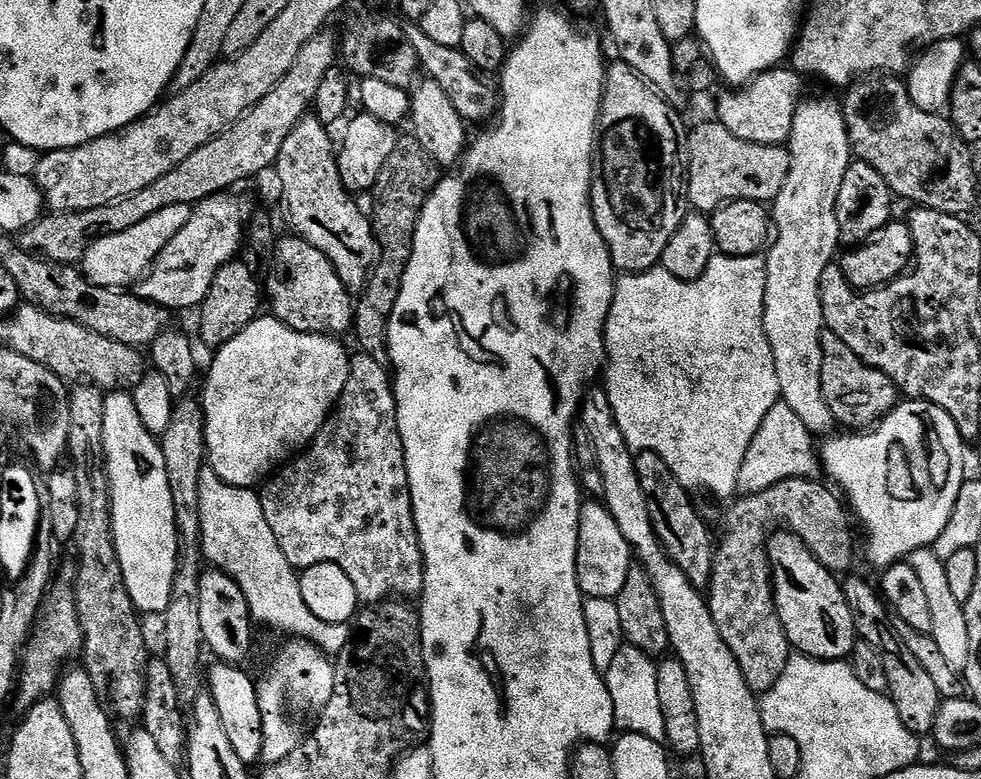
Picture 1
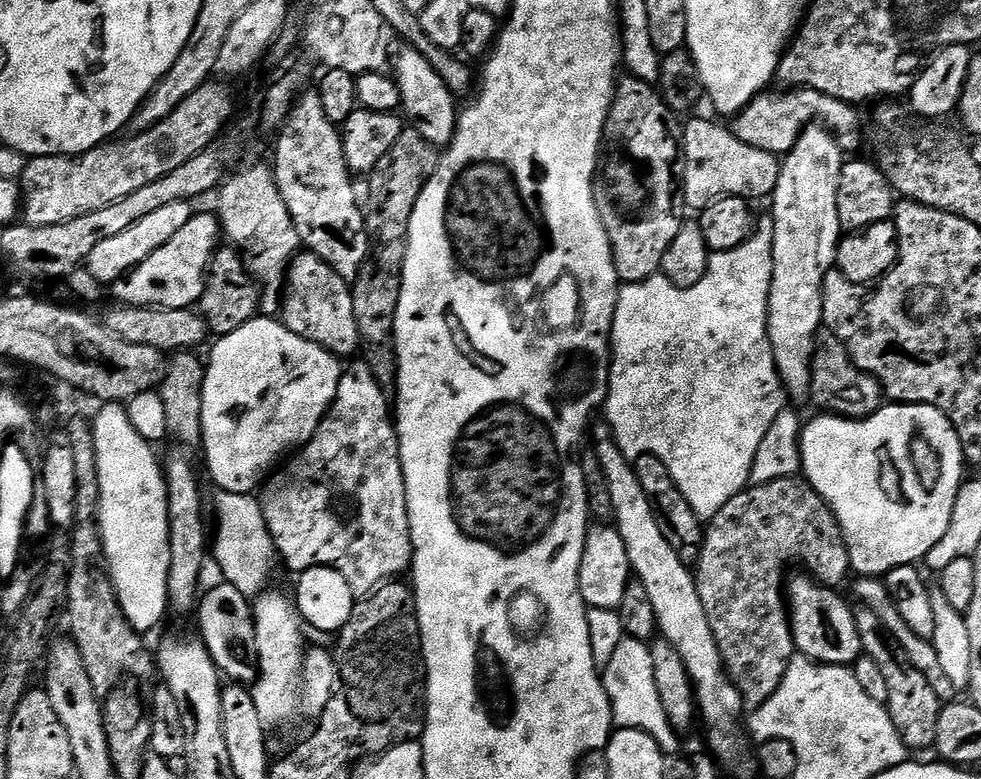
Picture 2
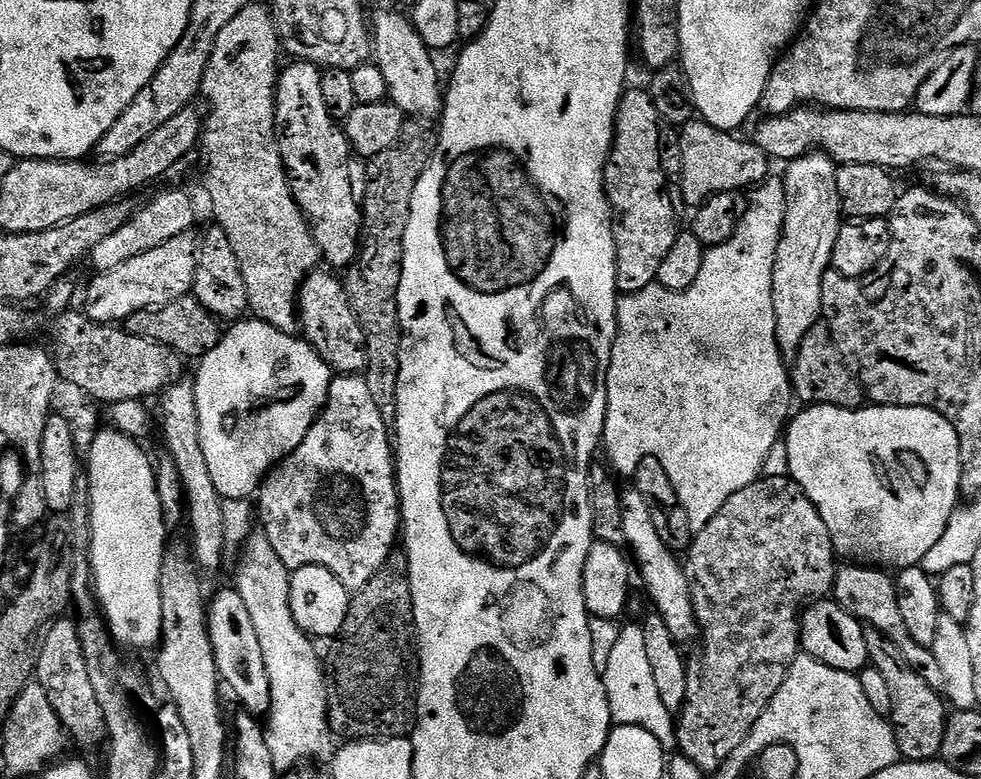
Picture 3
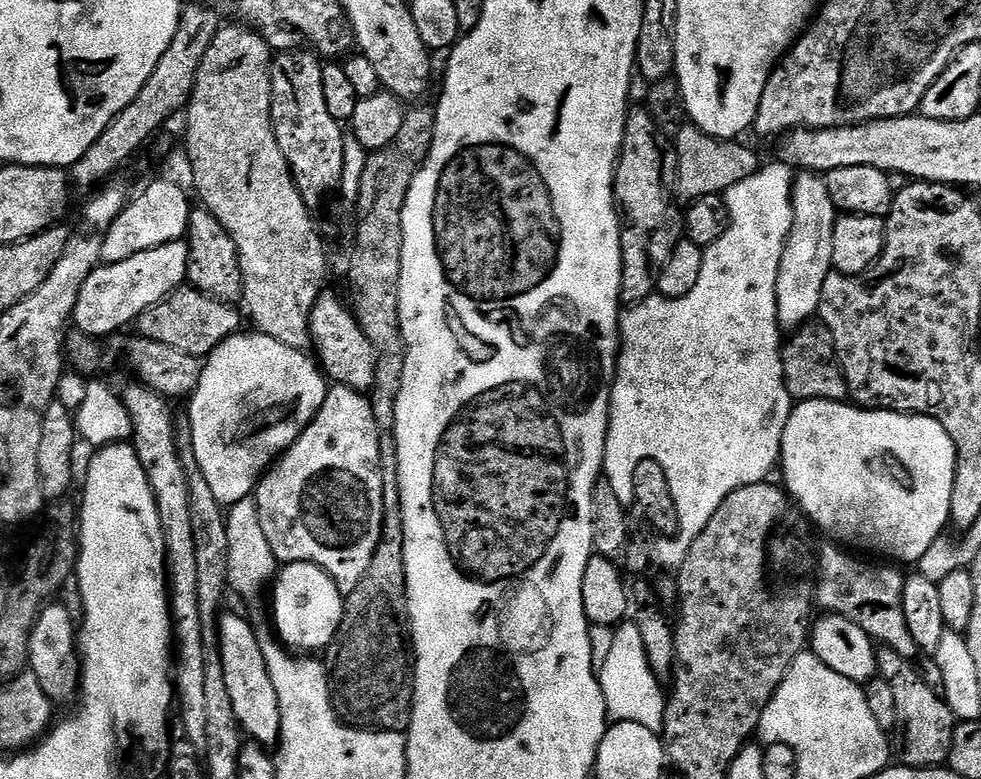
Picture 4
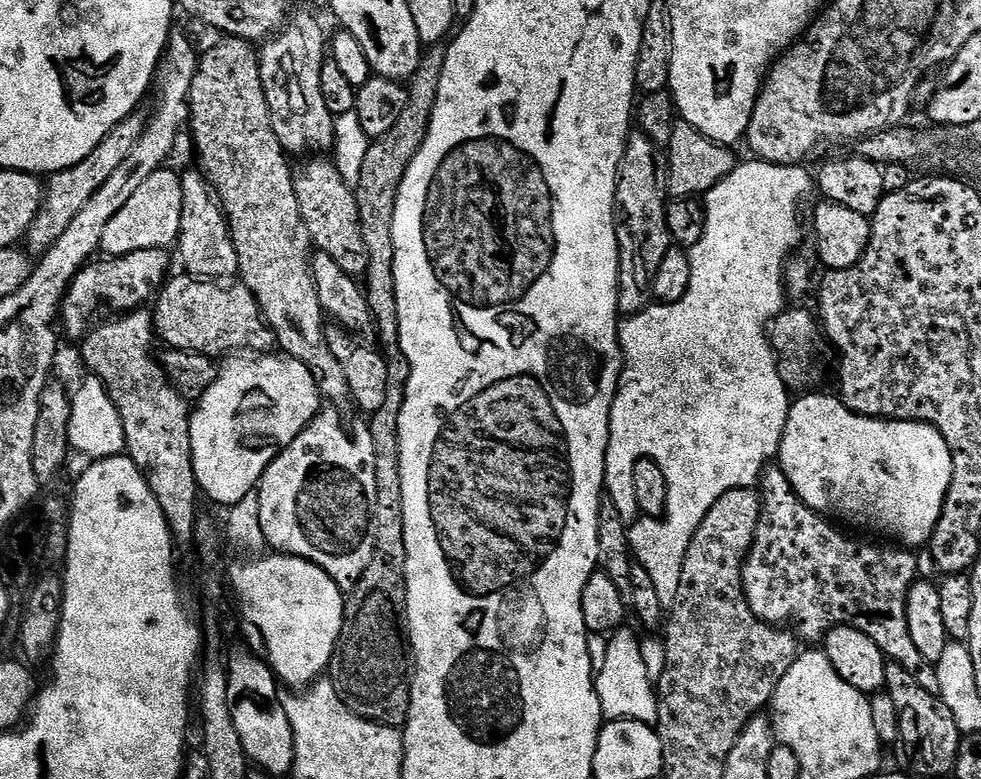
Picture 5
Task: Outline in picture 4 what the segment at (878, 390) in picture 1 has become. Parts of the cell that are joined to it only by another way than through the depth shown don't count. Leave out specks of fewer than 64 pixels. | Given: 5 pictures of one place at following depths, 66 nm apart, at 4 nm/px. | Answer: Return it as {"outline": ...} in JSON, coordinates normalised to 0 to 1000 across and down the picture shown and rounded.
{"outline":[[[823,413],[806,427],[797,442],[797,470],[801,485],[801,501],[808,515],[817,513],[858,513],[863,515],[864,492],[852,458],[852,445],[846,424],[841,416]]]}

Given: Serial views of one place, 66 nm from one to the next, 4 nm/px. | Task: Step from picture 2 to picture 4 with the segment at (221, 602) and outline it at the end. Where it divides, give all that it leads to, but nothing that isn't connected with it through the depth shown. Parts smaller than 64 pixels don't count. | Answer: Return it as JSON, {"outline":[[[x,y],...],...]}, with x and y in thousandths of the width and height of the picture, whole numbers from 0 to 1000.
{"outline":[[[229,787],[224,795],[224,838],[230,886],[233,887],[234,901],[246,936],[260,954],[280,956],[285,949],[286,913],[283,911],[283,891],[271,859],[262,810],[247,792]]]}

